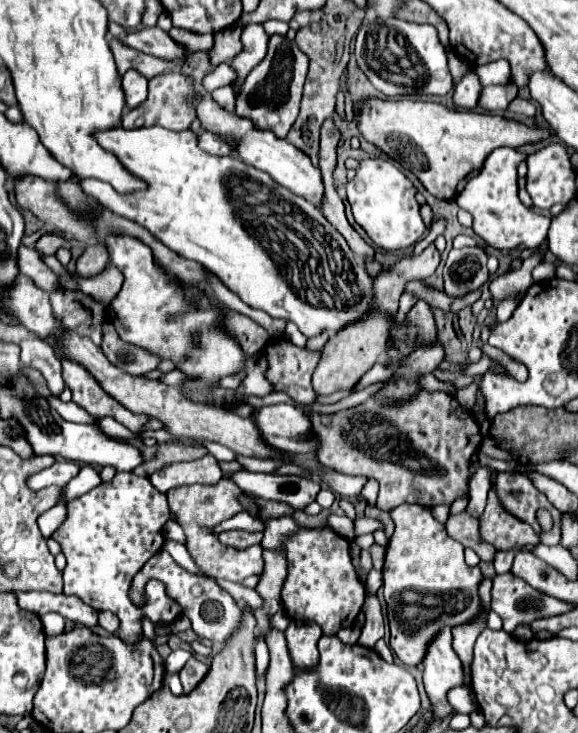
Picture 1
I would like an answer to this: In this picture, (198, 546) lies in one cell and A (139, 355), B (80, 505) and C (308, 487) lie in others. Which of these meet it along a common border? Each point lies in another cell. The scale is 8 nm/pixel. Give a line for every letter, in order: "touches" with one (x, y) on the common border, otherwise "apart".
A: apart
B: touches (167, 502)
C: touches (237, 485)

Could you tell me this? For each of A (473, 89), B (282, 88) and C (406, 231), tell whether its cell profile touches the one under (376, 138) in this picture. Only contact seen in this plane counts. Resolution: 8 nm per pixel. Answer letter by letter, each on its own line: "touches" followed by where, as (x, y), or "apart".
A: touches (465, 109)
B: apart
C: touches (393, 160)

